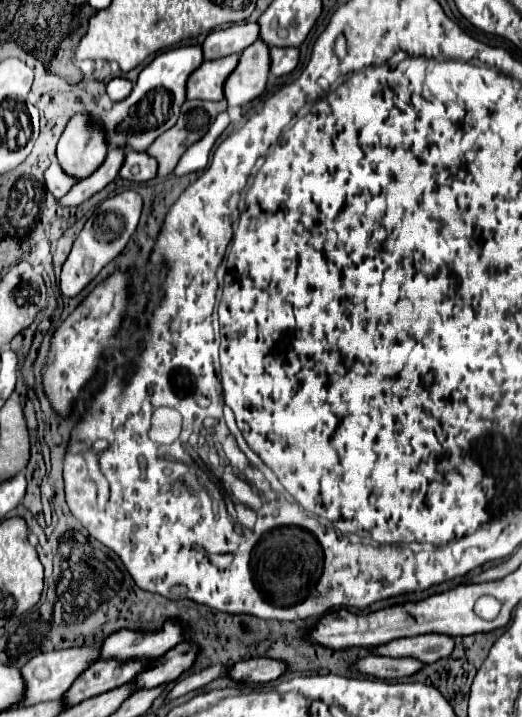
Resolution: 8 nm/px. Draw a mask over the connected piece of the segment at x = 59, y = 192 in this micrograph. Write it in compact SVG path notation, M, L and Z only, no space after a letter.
M53 162L45 172L43 172L43 184L45 188L55 196L61 198L63 194L67 194L67 190L71 190L75 182L75 178L67 178L67 174L63 174L61 166L57 162Z

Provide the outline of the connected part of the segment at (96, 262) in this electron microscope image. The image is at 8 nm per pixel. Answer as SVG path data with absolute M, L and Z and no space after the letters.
M127 190L113 198L107 198L97 208L97 212L85 222L81 234L77 236L77 240L73 244L73 250L69 252L69 256L63 264L61 280L59 280L59 288L61 288L63 296L69 296L69 298L77 296L99 274L99 270L125 248L125 244L129 242L131 234L137 228L137 222L141 216L141 206L143 206L141 196L133 190Z

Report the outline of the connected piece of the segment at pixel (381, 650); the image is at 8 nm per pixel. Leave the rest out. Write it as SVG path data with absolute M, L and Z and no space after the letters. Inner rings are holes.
M425 634L425 636L413 636L413 638L399 638L391 640L389 644L371 648L371 654L389 656L389 658L417 658L419 662L431 664L439 658L449 656L453 650L453 638L441 636L441 634Z

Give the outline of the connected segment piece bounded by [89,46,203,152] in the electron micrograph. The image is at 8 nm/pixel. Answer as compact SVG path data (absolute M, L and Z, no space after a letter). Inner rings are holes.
M181 46L173 48L171 52L163 52L143 68L133 92L127 98L115 102L111 110L93 112L89 118L93 118L95 124L103 124L105 140L109 146L145 152L157 136L161 136L177 122L179 110L185 102L185 82L201 62L203 52L199 50L199 46Z

